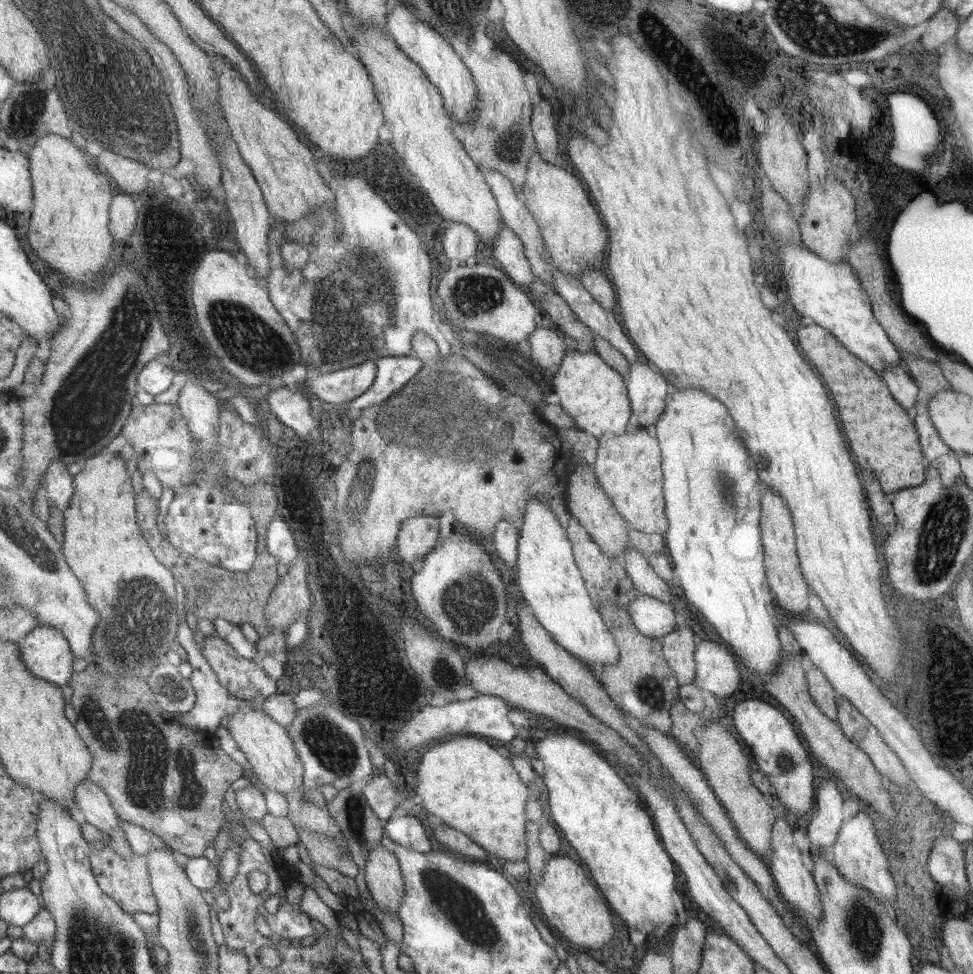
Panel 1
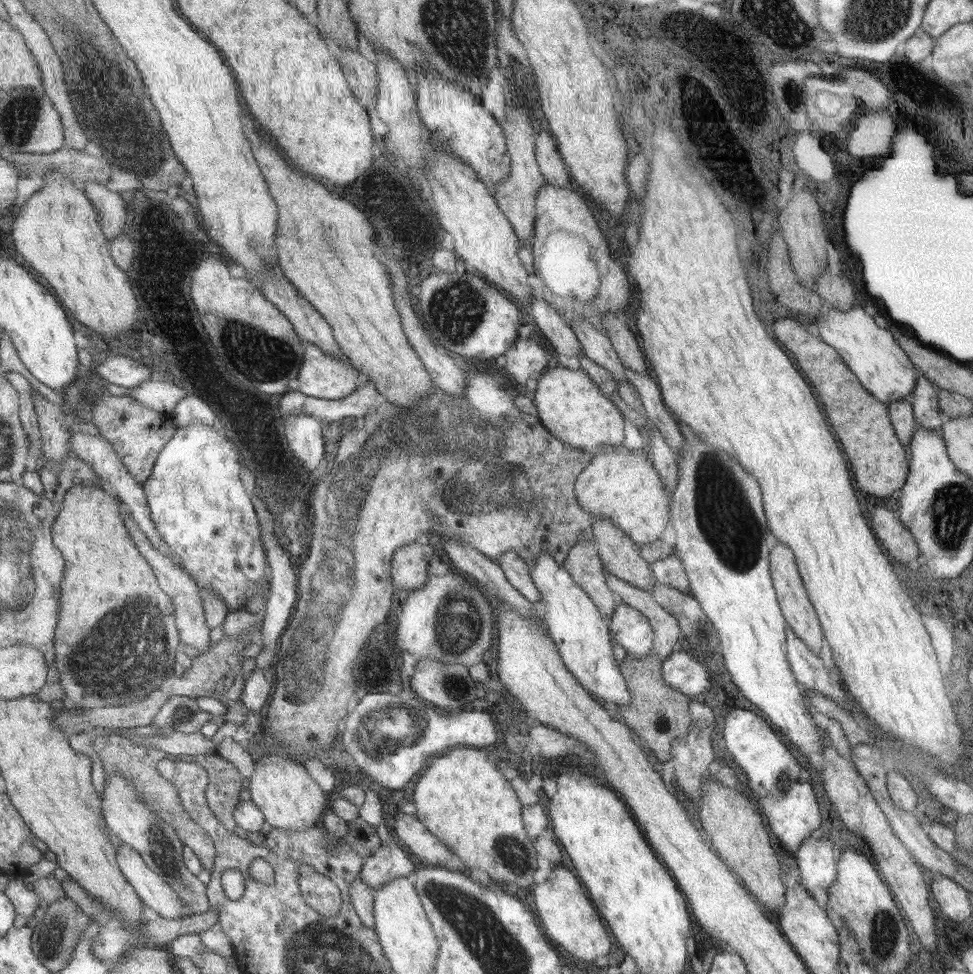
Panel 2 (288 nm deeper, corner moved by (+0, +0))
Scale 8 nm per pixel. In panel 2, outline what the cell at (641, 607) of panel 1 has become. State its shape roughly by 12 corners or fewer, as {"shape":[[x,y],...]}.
{"shape":[[629,604],[609,618],[613,642],[635,658],[655,650],[651,620]]}

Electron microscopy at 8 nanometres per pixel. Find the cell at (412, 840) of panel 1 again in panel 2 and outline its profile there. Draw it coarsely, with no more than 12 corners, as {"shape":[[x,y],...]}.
{"shape":[[393,840],[367,858],[361,878],[375,892],[409,878],[417,860]]}

